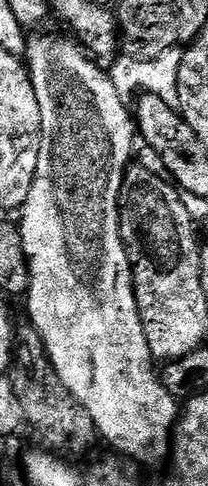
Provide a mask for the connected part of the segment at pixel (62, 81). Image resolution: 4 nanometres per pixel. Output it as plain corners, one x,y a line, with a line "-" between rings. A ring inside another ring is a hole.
37,35
28,40
24,58
27,60
29,76
35,89
35,97
39,97
39,117
41,118
41,144
39,145
39,165
35,169
35,181
31,185
31,193
27,193
27,201
19,209
19,226
23,253
29,262
29,319
28,322
43,337
47,353
51,357
51,365
55,365
55,373
62,385
69,390
69,395
87,412
93,422
94,432
101,435
121,455
129,459
138,459
141,463
157,463
168,456
171,451
171,432
179,418
179,403
167,393
161,383
161,376
155,370
155,360
147,345
147,337
143,333
143,321
139,317
137,298
133,288
133,266
129,263
129,254
121,236
121,190
125,173
131,166
129,158
133,155
133,135
135,139
135,119
125,108
126,96
121,95
113,84
110,72
100,62
94,61
91,55
76,38
64,39
61,35

